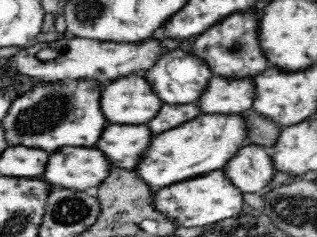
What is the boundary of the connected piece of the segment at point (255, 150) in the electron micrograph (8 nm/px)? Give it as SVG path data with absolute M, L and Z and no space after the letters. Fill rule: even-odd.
M255 144L243 146L223 169L241 191L256 193L269 186L277 172L268 148Z

